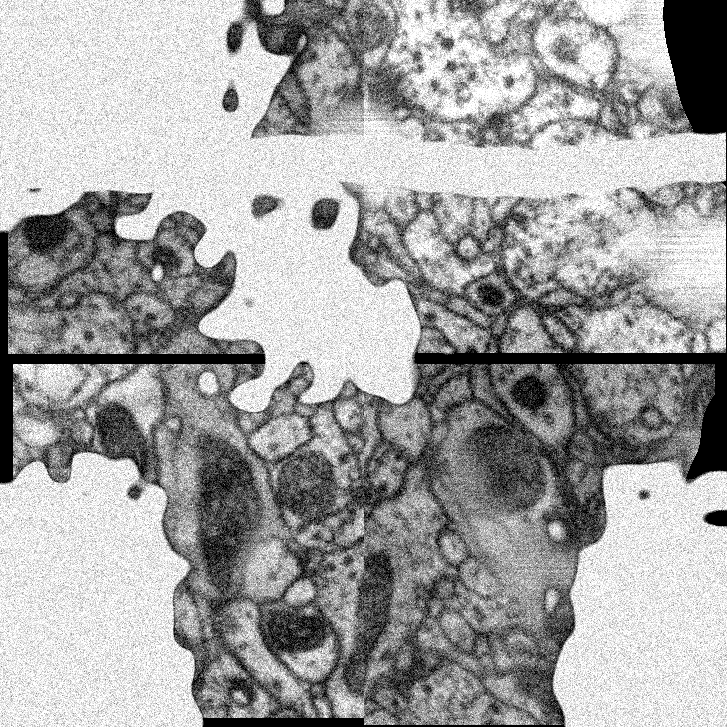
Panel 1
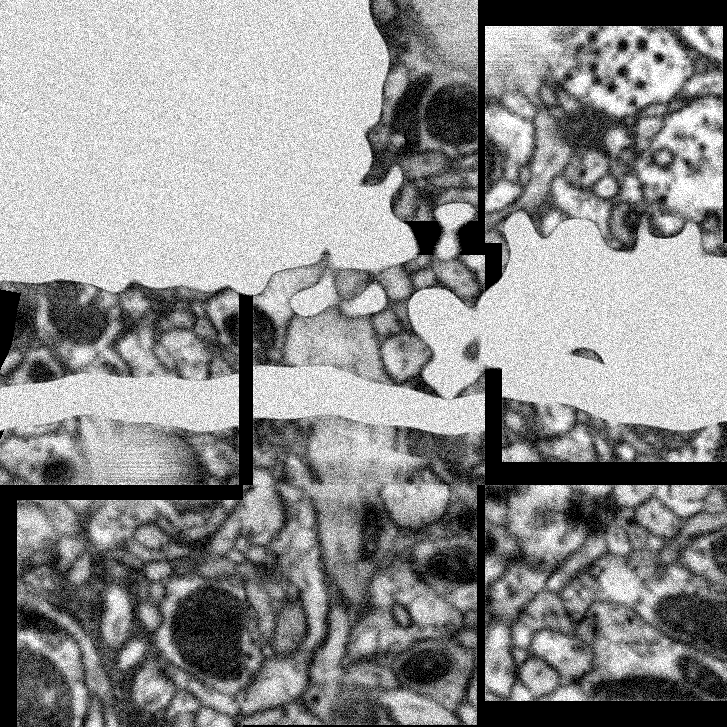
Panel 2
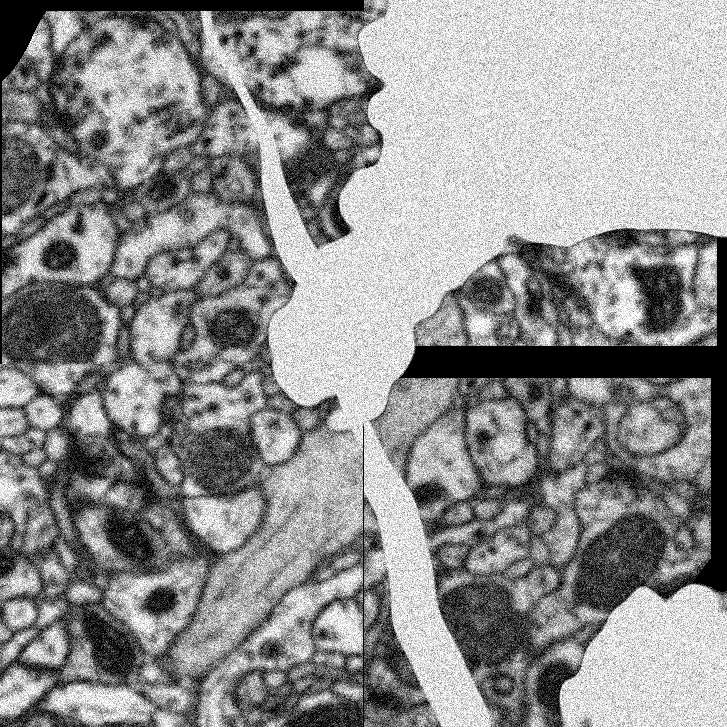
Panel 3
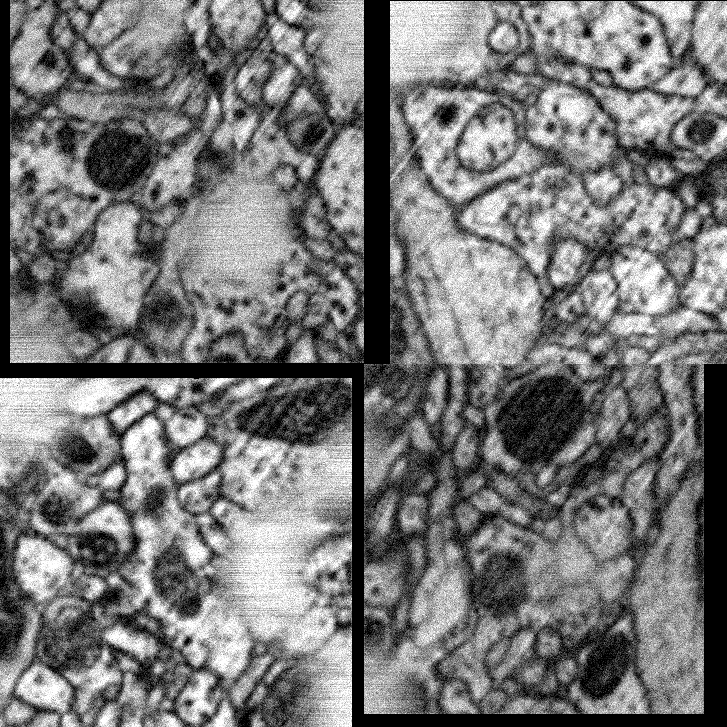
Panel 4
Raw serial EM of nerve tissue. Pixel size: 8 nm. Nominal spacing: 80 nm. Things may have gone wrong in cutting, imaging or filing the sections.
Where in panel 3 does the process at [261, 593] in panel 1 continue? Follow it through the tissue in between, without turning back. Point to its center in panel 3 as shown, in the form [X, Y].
[220, 524]

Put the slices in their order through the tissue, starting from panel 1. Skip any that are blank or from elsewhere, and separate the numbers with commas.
1, 4, 2, 3

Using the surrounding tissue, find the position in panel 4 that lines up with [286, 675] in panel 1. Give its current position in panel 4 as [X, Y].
[76, 502]

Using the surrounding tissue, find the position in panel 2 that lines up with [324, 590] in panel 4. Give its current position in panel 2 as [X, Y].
[687, 528]

